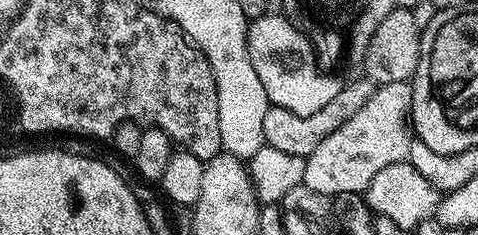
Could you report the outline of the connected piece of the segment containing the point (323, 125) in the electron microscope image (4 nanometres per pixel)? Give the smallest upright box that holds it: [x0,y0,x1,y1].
[263,77,377,157]

